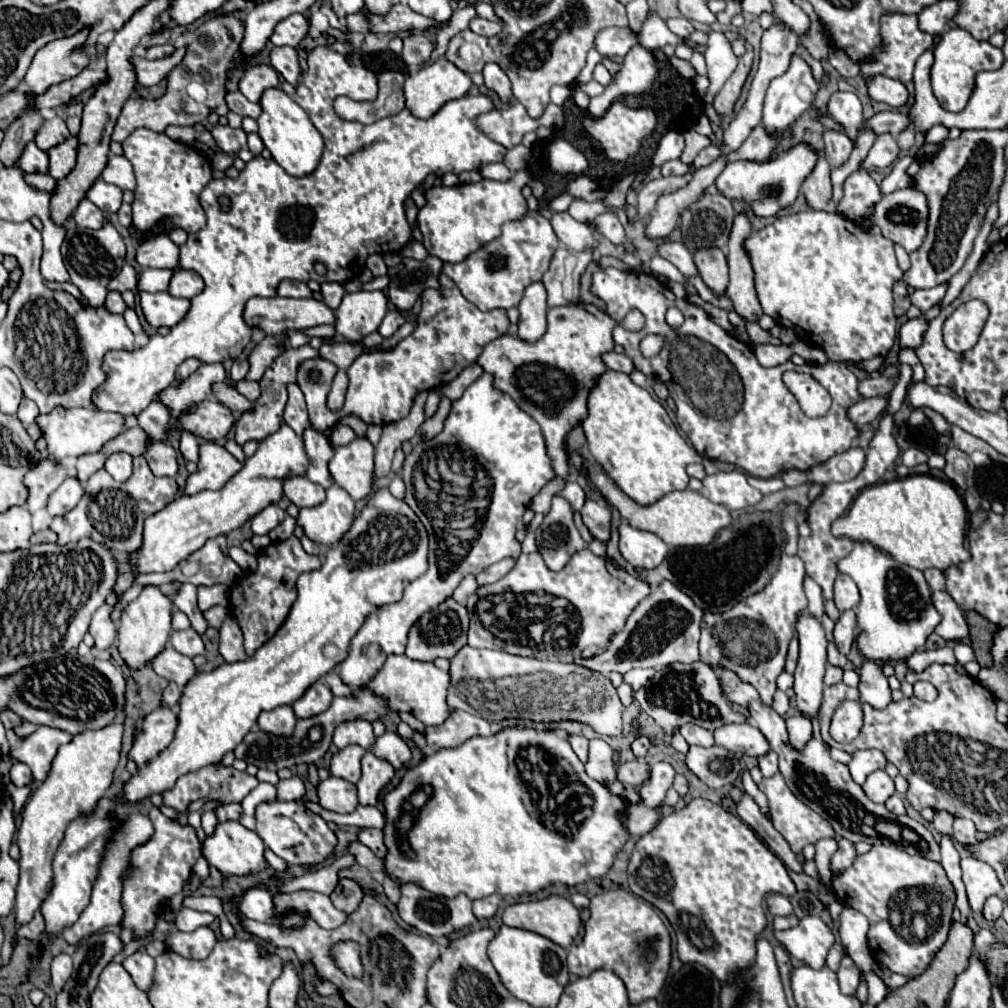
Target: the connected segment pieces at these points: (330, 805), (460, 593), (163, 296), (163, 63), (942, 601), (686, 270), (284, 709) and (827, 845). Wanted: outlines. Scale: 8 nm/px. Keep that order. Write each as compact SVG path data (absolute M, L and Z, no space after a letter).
M329 776L327 780L319 782L317 786L317 796L319 796L319 804L325 810L331 812L353 812L357 808L357 788L351 782L345 782L341 778Z
M465 576L463 582L457 586L457 590L453 592L453 600L459 602L459 604L465 604L465 598L469 598L471 592L477 590L477 582L475 582L475 576Z
M141 292L141 308L145 320L153 326L175 326L189 310L189 300L173 298L167 292Z
M144 36L141 42L133 49L133 56L130 61L135 66L135 72L137 72L137 82L141 86L153 86L153 84L159 84L163 78L169 76L169 72L181 62L181 58L185 56L185 50L187 46L181 46L181 48L175 48L173 54L161 58L161 60L147 60L145 58L145 42L148 42L148 36Z
M937 590L933 592L933 606L937 608L937 612L943 616L943 620L939 622L939 626L935 628L935 632L945 638L945 640L965 640L969 636L967 630L967 622L963 616L963 610L953 602L953 598L949 596L949 592L945 590Z
M665 240L657 246L657 254L665 260L669 260L671 264L675 264L683 276L691 276L691 274L697 274L697 268L695 268L695 262L693 262L693 256L689 254L689 250L681 244L681 242L673 242L673 240Z
M277 706L277 710L267 710L259 714L259 728L271 734L289 736L293 732L293 726L297 722L297 716L293 714L291 706Z
M823 838L815 844L817 848L817 854L815 854L815 862L817 862L817 870L819 870L819 876L823 878L825 886L831 890L831 878L833 878L833 872L831 872L831 856L837 852L837 840L835 838Z

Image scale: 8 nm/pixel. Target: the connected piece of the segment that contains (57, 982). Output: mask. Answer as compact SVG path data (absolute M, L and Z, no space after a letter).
M59 954L59 956L53 958L53 962L51 962L51 982L53 982L57 992L63 988L63 984L71 976L71 972L73 972L73 960L71 960L69 954Z

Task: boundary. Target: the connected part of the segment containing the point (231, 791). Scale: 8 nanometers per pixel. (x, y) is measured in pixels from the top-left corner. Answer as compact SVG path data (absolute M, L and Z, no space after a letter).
M205 766L199 772L191 772L181 776L175 786L163 792L165 806L173 806L179 812L185 812L187 806L203 796L221 800L221 804L241 802L259 780L249 776L247 772L237 772L235 768L219 768L219 766Z

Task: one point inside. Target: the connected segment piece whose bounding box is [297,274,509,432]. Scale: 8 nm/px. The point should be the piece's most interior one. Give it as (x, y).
(452, 333)

